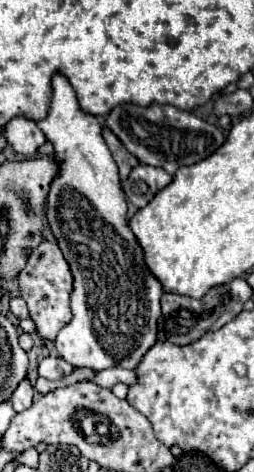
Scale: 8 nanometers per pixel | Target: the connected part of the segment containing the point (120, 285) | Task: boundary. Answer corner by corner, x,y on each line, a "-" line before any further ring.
55,73
51,79
51,105
45,119
37,125
43,131
45,139
53,143
55,161
59,163
59,173
49,185
47,195
47,221
51,233
57,239
57,245
69,263
73,275
73,291
71,291
71,311
73,319
57,333
55,349
57,353
75,367
89,367
93,371
103,371
109,367
135,369
143,355
157,341
157,319
161,315
159,299
163,295
163,287
159,279
145,267
141,245
137,237
129,229
127,223
127,201
123,195
121,179
117,163
111,157
111,151
101,135
103,123
99,117
83,111
77,101
77,93
67,81
65,75

